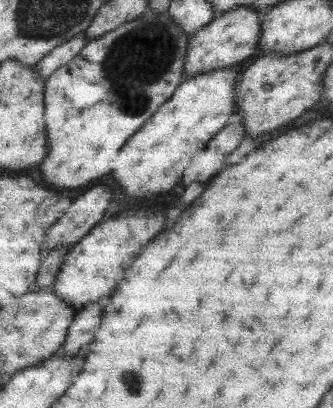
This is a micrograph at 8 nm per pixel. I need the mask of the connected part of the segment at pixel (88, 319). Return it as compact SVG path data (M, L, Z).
M90 303L78 310L78 315L75 315L74 323L70 327L70 335L67 336L66 343L59 354L65 357L75 357L77 353L81 353L87 345L95 339L95 331L101 325L101 311L103 311L103 304Z

